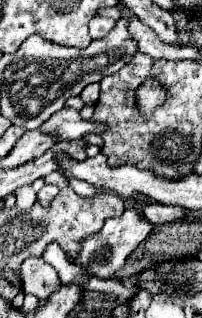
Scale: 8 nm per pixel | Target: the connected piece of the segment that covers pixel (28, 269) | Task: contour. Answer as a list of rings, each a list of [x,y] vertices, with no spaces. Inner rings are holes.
[[[28,257],[28,261],[22,265],[24,291],[34,291],[34,295],[42,301],[52,289],[56,289],[56,281],[60,281],[56,269],[42,257]]]

